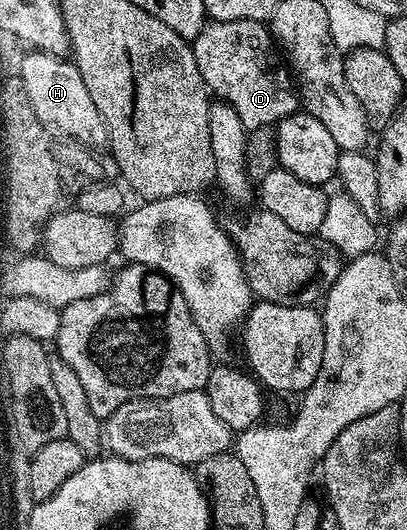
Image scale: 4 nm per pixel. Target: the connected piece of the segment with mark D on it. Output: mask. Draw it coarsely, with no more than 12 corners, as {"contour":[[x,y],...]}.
{"contour":[[208,20],[193,39],[208,90],[244,129],[301,101],[271,70],[264,22]]}

